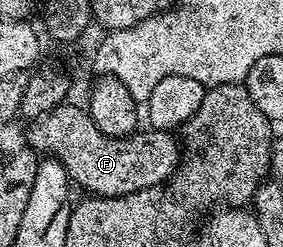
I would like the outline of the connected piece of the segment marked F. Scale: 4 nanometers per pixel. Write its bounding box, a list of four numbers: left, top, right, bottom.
[28,105,183,197]

